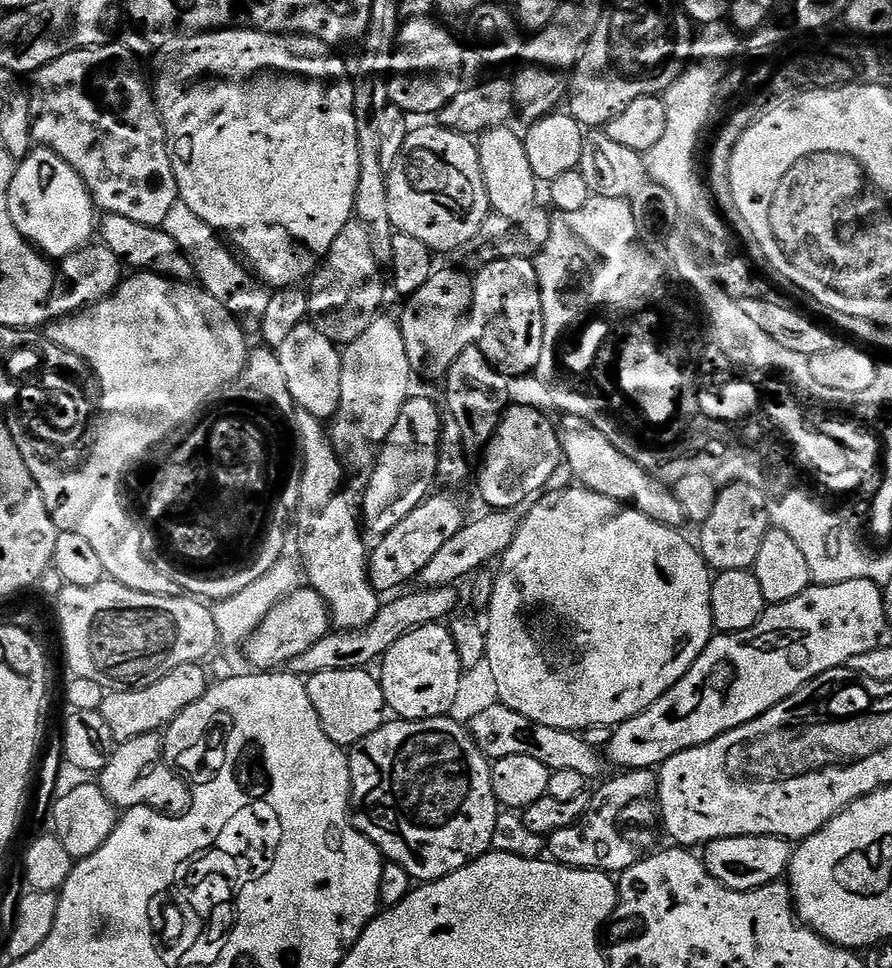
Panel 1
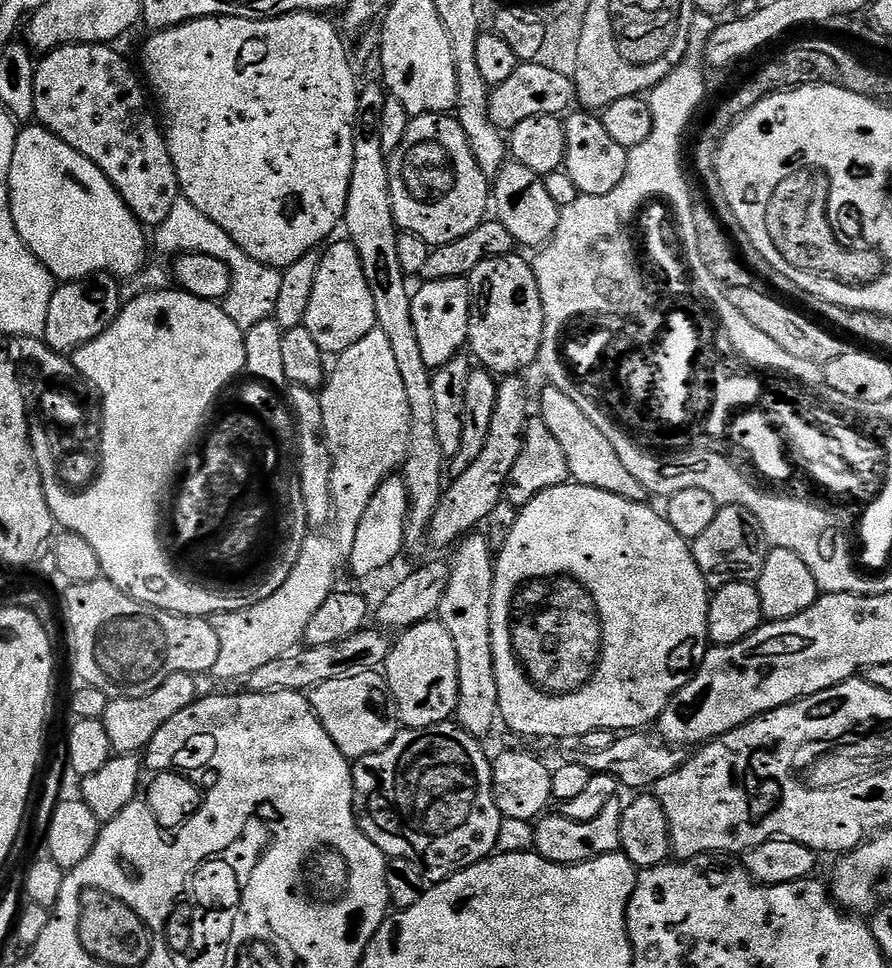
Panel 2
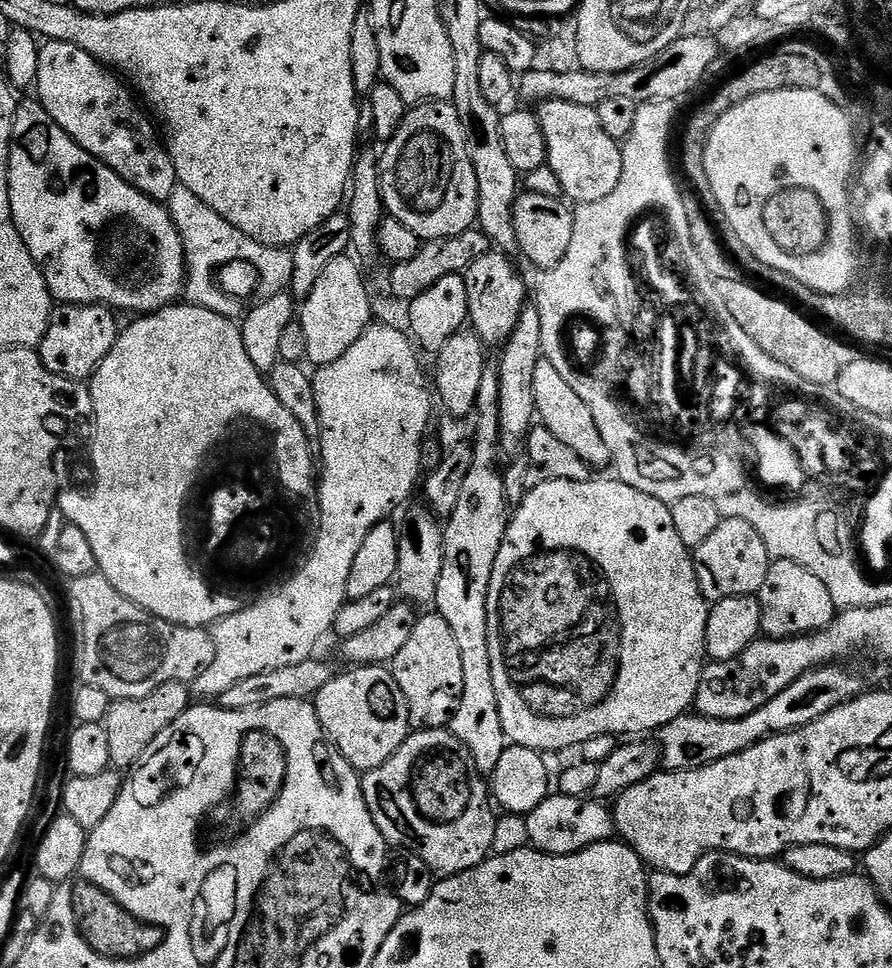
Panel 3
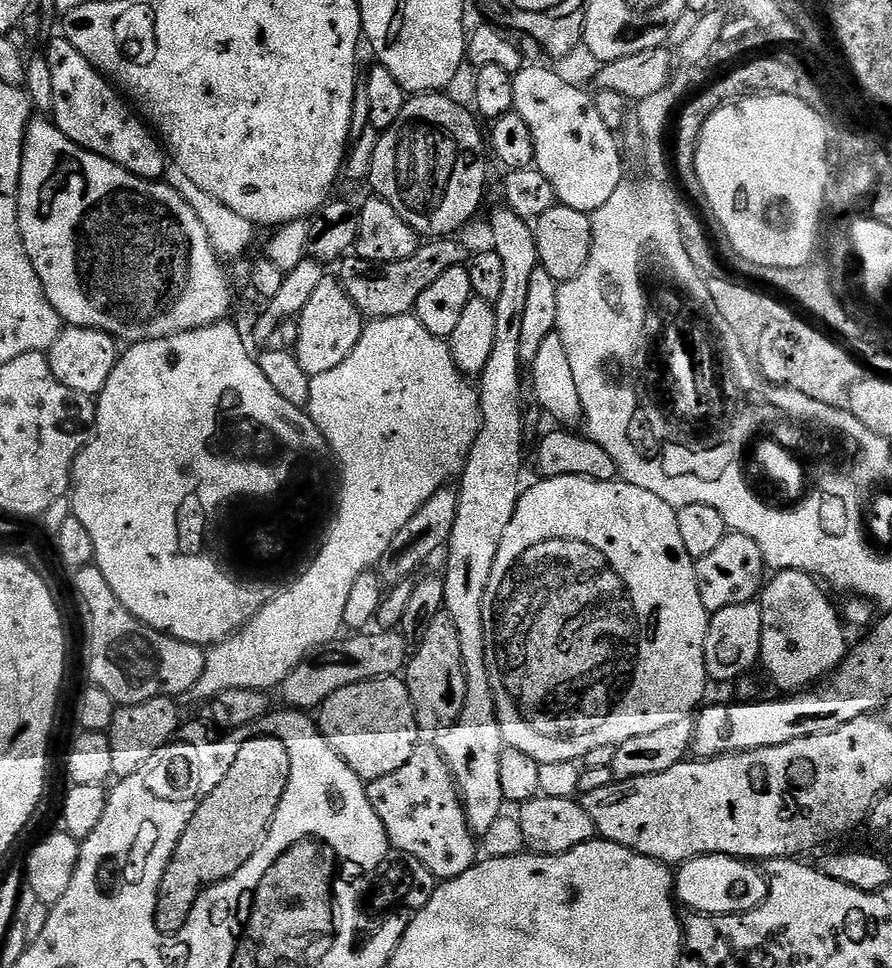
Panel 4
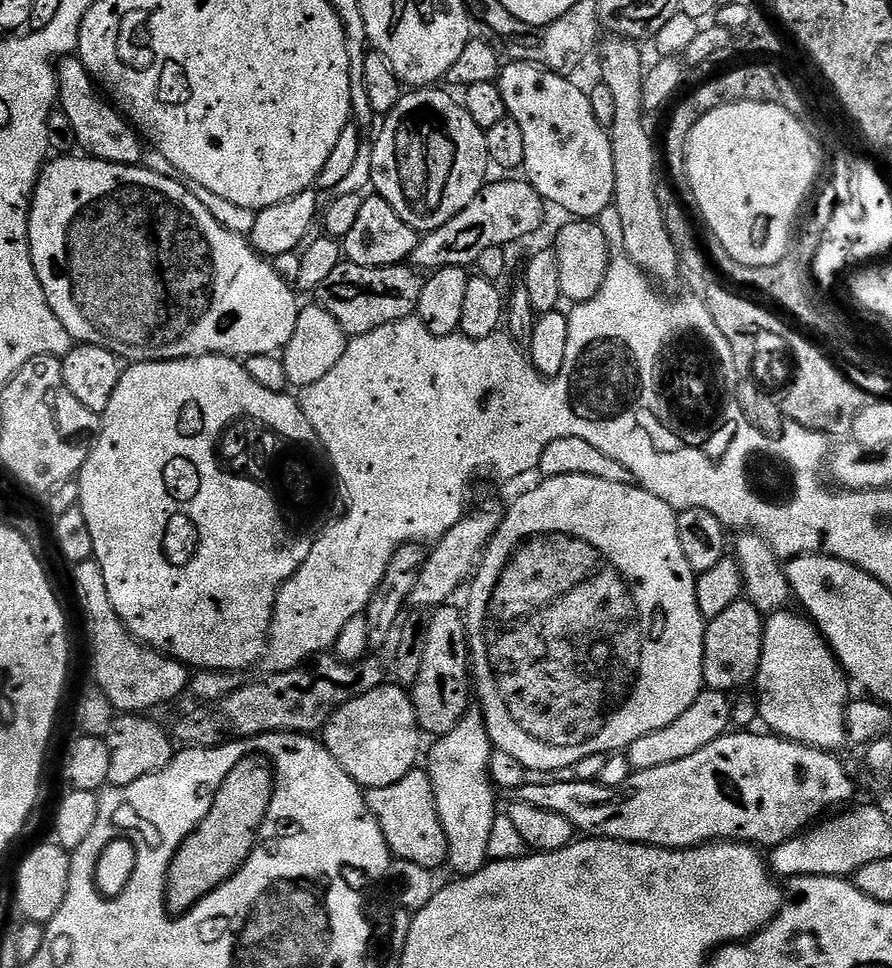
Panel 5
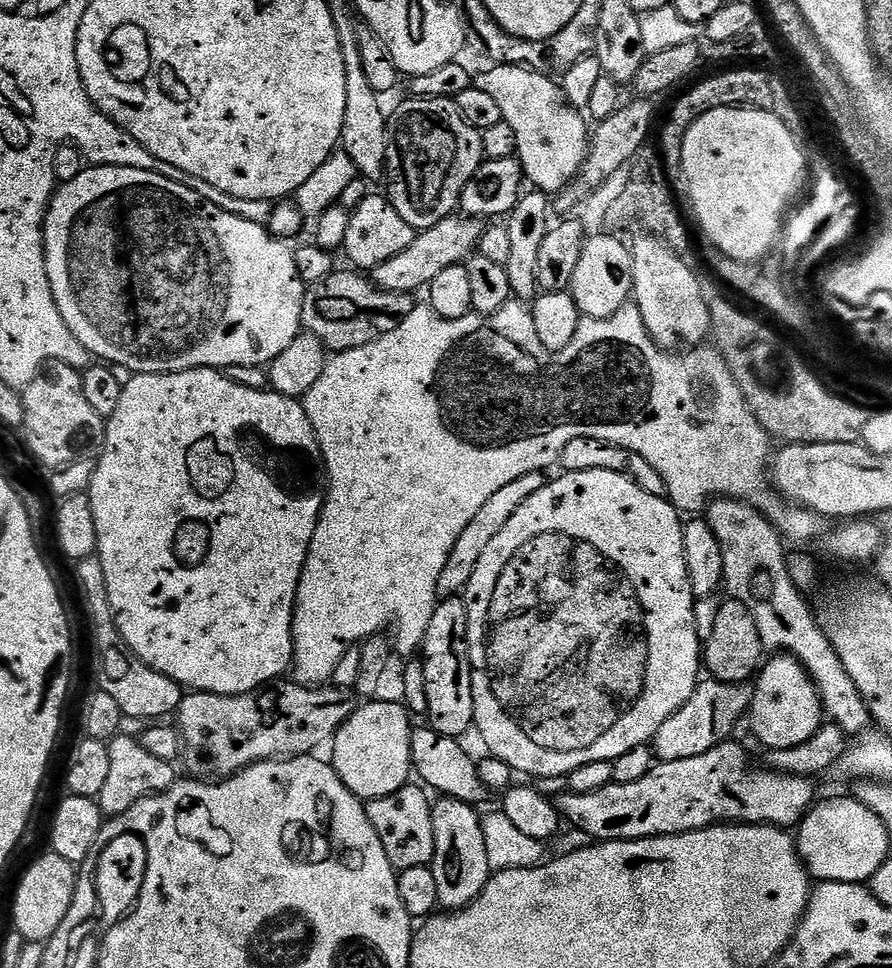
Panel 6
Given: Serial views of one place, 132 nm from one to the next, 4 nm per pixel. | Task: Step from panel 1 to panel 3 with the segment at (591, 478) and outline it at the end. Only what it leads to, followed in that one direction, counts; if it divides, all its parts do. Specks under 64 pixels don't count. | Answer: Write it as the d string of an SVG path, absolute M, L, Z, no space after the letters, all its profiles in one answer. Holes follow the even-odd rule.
M545 358L538 362L538 370L534 370L534 402L539 423L548 428L554 438L574 450L574 454L578 454L578 458L582 458L589 468L599 470L609 467L610 453L598 434L598 426L594 426L594 418L586 407L584 397L579 396L574 386L570 386L570 382L558 374L558 368Z

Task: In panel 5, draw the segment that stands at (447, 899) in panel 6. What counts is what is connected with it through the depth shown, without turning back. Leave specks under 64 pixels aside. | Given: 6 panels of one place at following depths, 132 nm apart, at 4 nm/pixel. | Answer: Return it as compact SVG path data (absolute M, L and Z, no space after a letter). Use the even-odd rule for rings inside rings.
M469 707L468 711L465 712L464 717L458 722L458 726L454 726L454 730L450 730L445 736L437 736L431 741L432 749L427 749L426 760L428 756L428 765L426 765L426 771L430 782L434 786L434 798L436 799L436 805L438 806L438 818L442 822L442 830L446 834L446 842L448 843L448 858L446 861L447 867L452 867L456 871L457 877L469 876L474 874L478 870L482 870L485 864L489 863L488 851L490 850L490 830L494 830L494 822L498 815L498 809L496 809L496 796L498 800L498 792L494 787L492 780L488 777L488 767L490 766L490 758L494 751L494 745L490 734L488 733L488 727L484 721L484 713L479 707Z

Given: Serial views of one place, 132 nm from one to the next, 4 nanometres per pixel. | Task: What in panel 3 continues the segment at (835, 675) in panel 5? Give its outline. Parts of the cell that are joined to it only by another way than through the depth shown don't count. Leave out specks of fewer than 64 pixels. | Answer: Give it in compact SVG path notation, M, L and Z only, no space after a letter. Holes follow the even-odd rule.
M772 560L768 566L766 582L758 593L760 602L760 630L773 640L787 640L789 636L806 636L821 632L838 615L836 603L830 598L830 590L814 578L806 566L789 560Z

